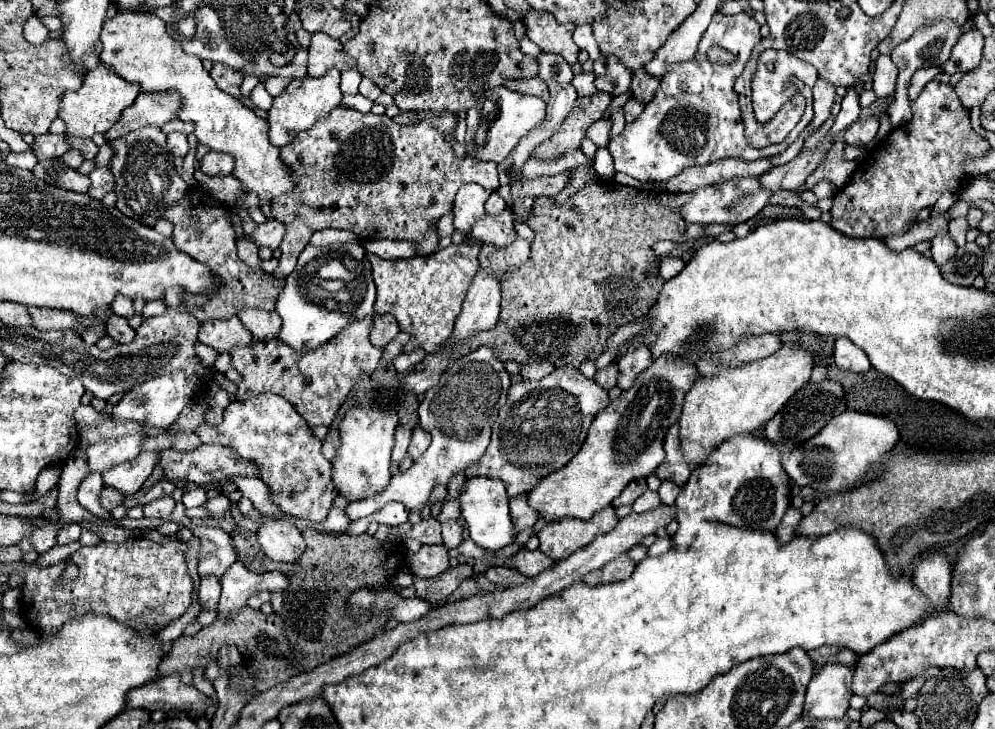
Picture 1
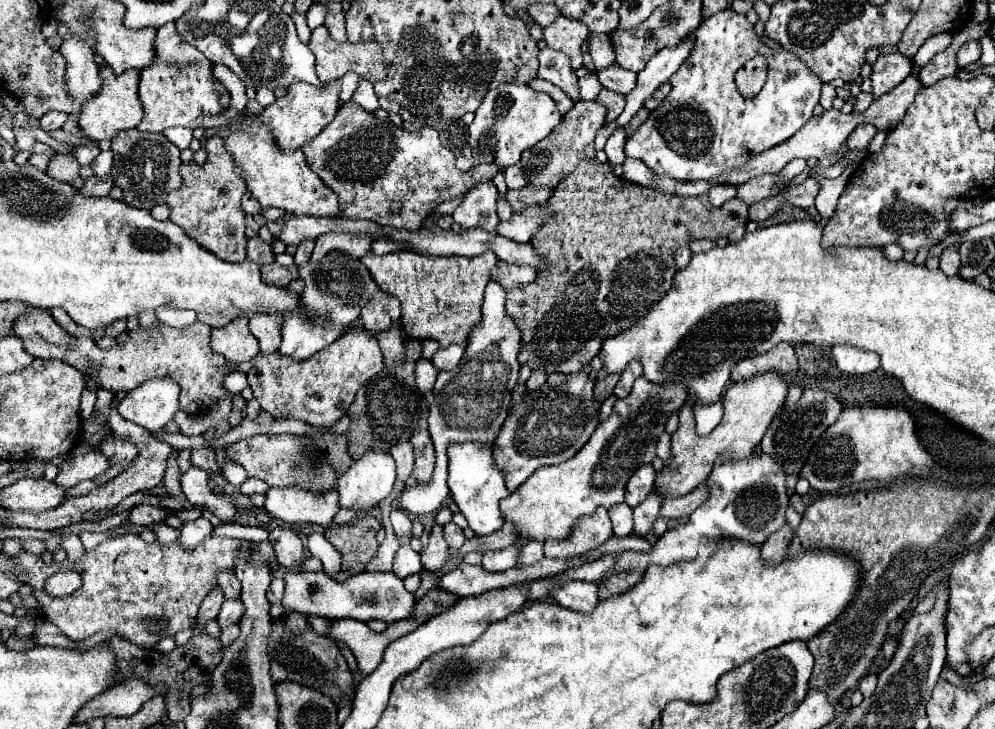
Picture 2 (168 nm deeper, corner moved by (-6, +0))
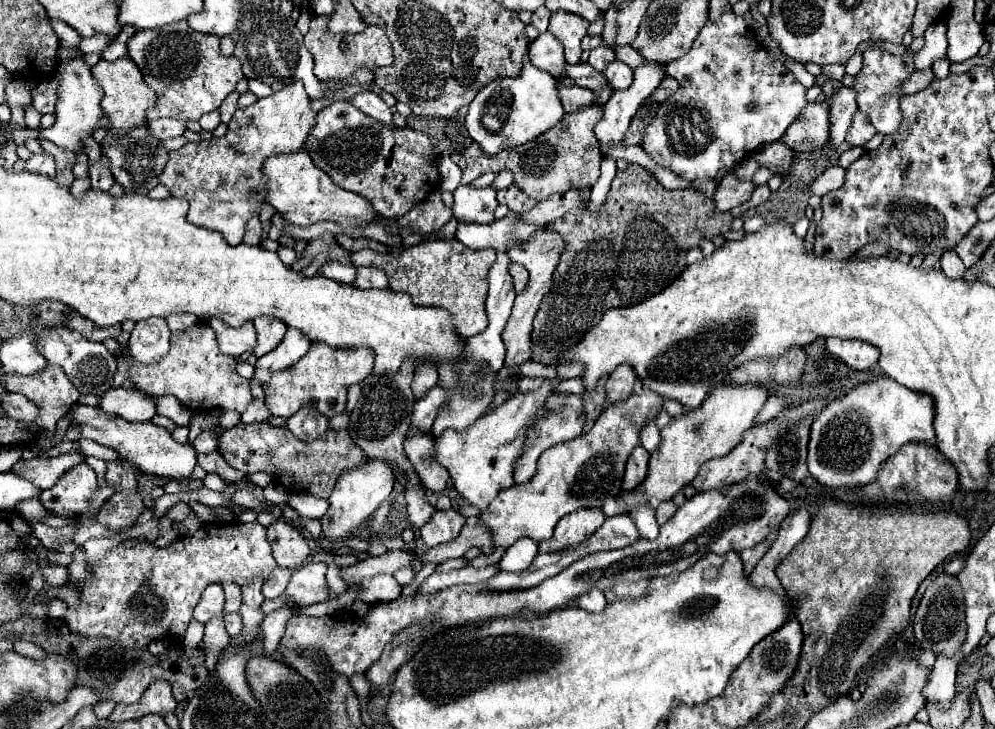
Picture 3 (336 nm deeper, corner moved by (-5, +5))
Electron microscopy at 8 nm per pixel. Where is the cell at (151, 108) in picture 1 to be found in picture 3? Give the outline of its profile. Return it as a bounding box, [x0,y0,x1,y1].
[126,20,244,120]

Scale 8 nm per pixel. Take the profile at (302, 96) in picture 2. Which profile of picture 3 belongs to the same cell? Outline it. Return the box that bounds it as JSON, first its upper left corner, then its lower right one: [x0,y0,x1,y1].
[158,84,314,246]

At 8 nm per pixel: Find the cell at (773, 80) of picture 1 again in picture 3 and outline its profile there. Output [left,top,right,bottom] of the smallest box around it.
[642,12,806,180]

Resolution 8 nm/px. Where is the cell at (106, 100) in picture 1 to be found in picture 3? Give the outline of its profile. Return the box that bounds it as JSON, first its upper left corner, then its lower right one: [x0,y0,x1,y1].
[92,58,156,132]

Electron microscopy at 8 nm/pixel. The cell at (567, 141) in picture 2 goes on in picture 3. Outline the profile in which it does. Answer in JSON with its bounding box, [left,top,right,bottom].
[462,106,602,202]

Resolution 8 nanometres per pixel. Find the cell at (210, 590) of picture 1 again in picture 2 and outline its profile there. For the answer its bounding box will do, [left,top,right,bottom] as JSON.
[199,587,225,623]

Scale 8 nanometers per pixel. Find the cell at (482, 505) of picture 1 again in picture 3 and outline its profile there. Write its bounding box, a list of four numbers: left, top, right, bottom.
[434,377,562,510]

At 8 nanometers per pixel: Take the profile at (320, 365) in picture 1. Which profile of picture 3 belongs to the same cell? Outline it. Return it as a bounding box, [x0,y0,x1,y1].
[264,342,374,418]

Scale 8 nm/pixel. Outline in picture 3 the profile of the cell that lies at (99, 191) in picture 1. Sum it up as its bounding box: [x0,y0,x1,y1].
[70,178,90,200]

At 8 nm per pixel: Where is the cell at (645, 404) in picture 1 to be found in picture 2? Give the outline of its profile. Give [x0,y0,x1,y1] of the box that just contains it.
[501,377,687,541]

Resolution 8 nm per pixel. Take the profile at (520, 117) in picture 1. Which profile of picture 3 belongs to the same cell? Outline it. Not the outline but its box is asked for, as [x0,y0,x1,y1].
[466,60,564,156]

